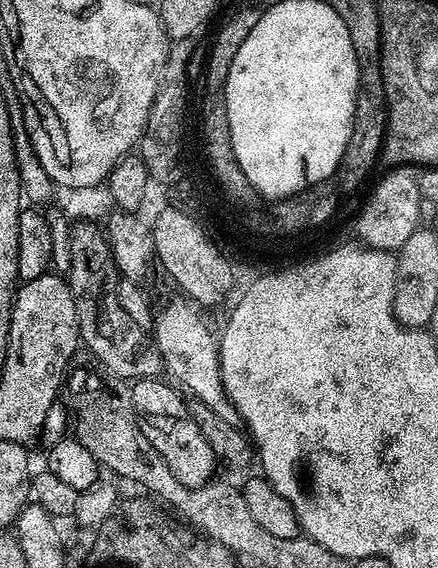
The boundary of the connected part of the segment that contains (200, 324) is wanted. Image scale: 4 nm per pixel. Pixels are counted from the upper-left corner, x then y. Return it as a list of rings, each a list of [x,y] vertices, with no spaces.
[[[177,297],[160,308],[158,306],[153,313],[154,346],[163,359],[165,371],[188,388],[195,399],[210,406],[220,418],[237,425],[236,407],[222,386],[219,337],[206,326],[200,316],[202,314],[187,299]]]

